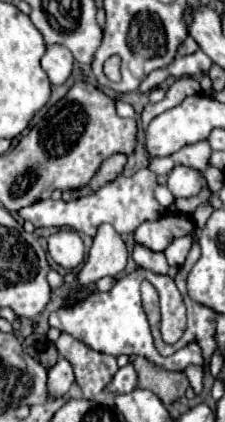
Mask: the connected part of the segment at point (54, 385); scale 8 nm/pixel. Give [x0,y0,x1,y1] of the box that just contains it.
[46,357,74,399]

